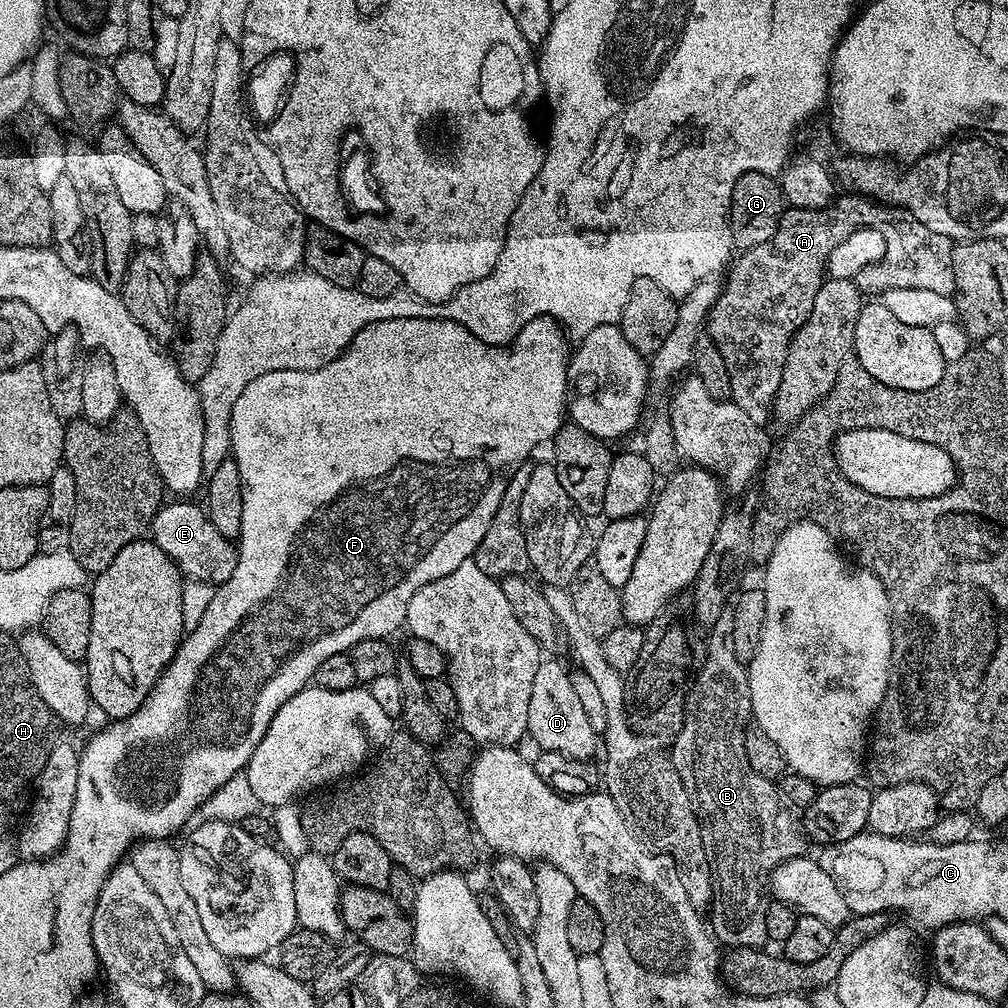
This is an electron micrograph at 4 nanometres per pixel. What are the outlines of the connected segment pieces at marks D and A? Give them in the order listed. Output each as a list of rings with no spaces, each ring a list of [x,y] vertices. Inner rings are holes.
[[[541,659],[538,666],[538,674],[534,674],[534,690],[530,690],[530,714],[528,715],[527,735],[537,744],[537,749],[545,752],[557,752],[571,760],[591,761],[592,755],[598,752],[598,734],[589,719],[586,718],[586,709],[582,707],[582,701],[578,694],[574,694],[574,686],[570,686],[569,669],[564,669],[556,660]]]
[[[833,202],[829,204],[827,208],[789,207],[787,211],[785,211],[783,218],[778,222],[778,230],[774,230],[774,234],[769,240],[739,253],[740,257],[737,258],[732,269],[729,270],[728,281],[723,281],[720,296],[714,302],[712,313],[708,316],[706,332],[712,336],[713,342],[718,346],[719,353],[722,354],[723,361],[726,362],[726,369],[730,378],[730,390],[732,391],[731,401],[733,404],[738,405],[758,426],[764,426],[764,423],[770,420],[772,416],[772,403],[778,394],[778,382],[782,382],[782,366],[786,362],[788,347],[794,338],[794,334],[806,322],[810,310],[814,310],[814,298],[818,298],[818,290],[826,279],[828,259],[832,256],[832,252],[836,248],[841,248],[841,246],[844,245],[846,238],[850,238],[850,234],[857,232],[865,223],[864,216],[858,209],[839,208],[838,204],[839,203]]]

